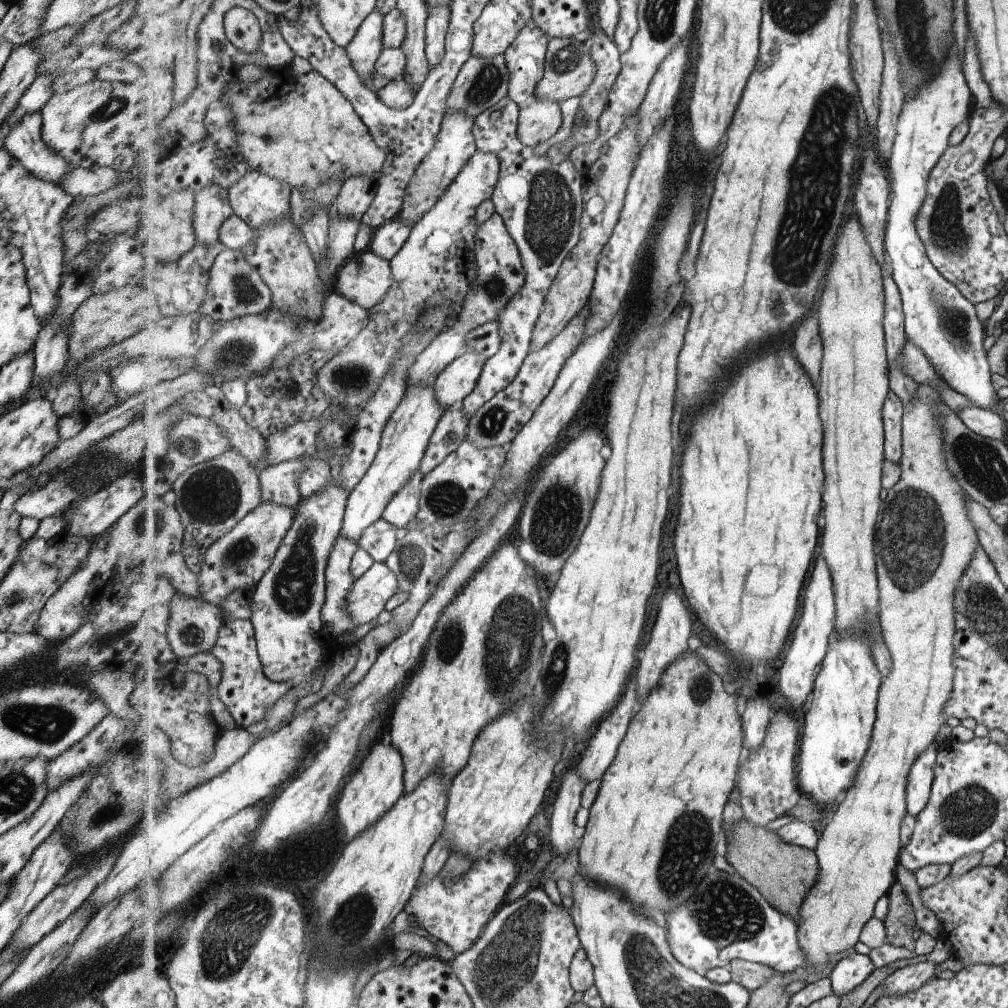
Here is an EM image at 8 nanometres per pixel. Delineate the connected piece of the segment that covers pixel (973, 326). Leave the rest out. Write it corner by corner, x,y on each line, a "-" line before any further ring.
953,44
947,62
943,64
943,71
935,79
931,79
928,83
918,87
915,95
907,97
904,102
897,123
892,155
890,160
886,162
889,170
892,200
888,210
885,244
891,275
902,294
904,313
906,314
906,335
915,346
918,346
925,353
925,356
928,356
931,364
947,385
965,395
973,405
988,409
996,405
995,402
998,401
998,397
995,396
995,390
991,388
991,382
989,382
989,360
987,360
987,352
983,348
983,342
985,342
987,334
985,324
978,317
975,305
971,304
969,300
965,300
957,285
948,281
933,264
924,240
921,240
916,229
917,217
928,195
928,184
932,170
951,145
950,136
952,132
965,120
969,120
972,115
974,98
964,73
964,62
961,57
960,50
957,50
957,47

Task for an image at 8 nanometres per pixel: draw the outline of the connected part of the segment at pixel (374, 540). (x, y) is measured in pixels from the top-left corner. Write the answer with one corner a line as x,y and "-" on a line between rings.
381,518
364,530
363,536
357,543
359,548
369,552
375,561
385,563
395,550
401,534
402,530

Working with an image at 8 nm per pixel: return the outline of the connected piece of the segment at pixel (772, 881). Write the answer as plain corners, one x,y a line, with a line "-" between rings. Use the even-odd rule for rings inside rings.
745,818
733,823
728,832
727,862
735,872
755,885
775,908
791,915
799,924
800,908
819,879
820,862
816,852
812,848
786,843
778,830
771,830
766,825
754,825

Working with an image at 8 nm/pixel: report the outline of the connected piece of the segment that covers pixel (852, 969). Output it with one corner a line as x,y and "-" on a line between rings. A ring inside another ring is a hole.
856,951
851,953
837,962
829,975
834,992
839,996
849,994
859,984
863,984
875,972
875,968
875,963
869,955
863,955

